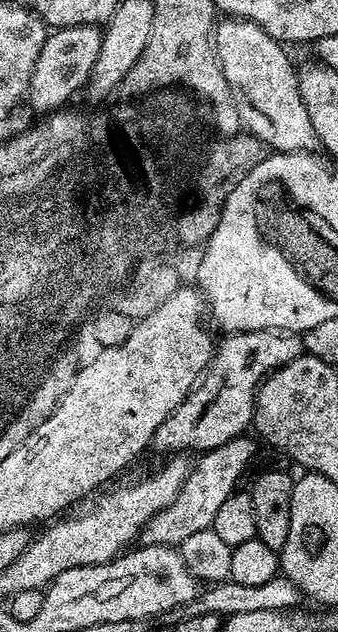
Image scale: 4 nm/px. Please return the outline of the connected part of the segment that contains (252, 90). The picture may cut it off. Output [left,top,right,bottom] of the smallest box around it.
[215,17,319,154]

